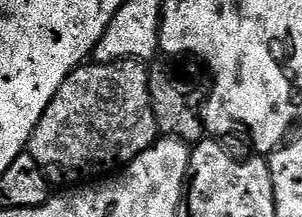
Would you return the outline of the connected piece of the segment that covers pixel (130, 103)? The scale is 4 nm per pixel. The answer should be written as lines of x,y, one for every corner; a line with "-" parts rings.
116,60
112,64
88,62
75,68
66,82
62,82
50,106
46,106
38,126
34,126
34,134
28,139
26,152
34,158
34,162
38,162
45,178
56,185
63,180
80,182
85,178
99,177
109,170
123,169
125,164
138,158
138,154
151,148
157,139
156,119
148,94
148,68
139,60

